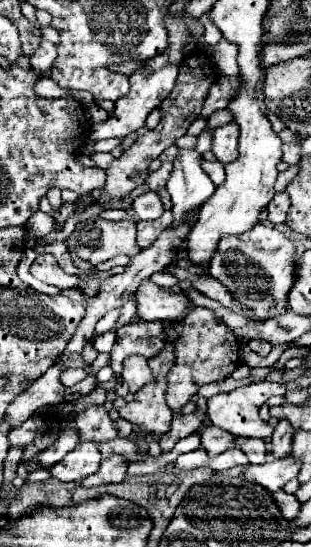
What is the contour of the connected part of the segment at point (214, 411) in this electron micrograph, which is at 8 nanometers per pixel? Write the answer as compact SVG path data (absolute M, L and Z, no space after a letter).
M257 382L257 384L247 384L241 386L233 392L225 392L225 394L217 394L213 398L209 398L207 402L207 414L211 418L211 424L227 430L235 436L245 436L245 438L267 438L273 434L273 426L269 422L265 422L259 416L259 408L277 394L285 394L285 386L277 384L277 382Z

